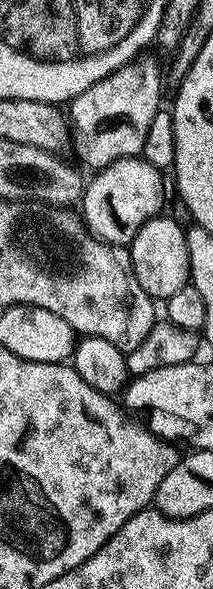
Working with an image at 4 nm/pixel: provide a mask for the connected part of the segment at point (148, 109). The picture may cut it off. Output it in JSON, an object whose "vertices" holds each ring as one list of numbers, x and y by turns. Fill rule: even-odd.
{"vertices":[[139,56,116,72,104,76,104,80,92,84,92,88,80,92,80,96,70,99,68,103,70,126,74,129,74,150,84,165,91,166,91,171,100,171,125,158,137,158,142,153,144,136,148,136,152,116,156,116,156,112,163,105,162,74,158,71,158,62,154,58,146,57]]}

